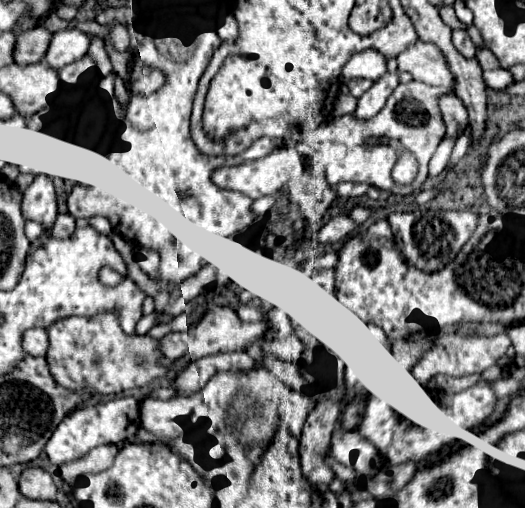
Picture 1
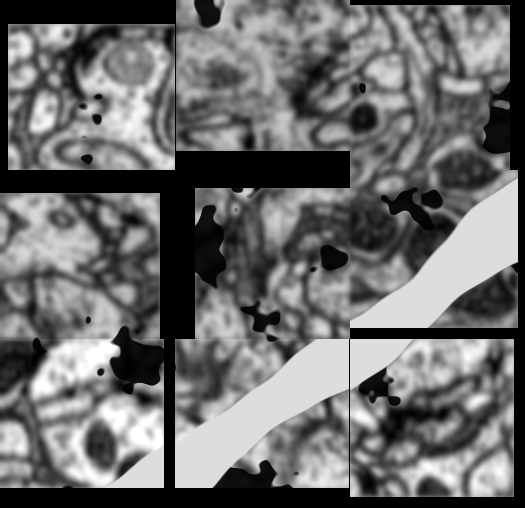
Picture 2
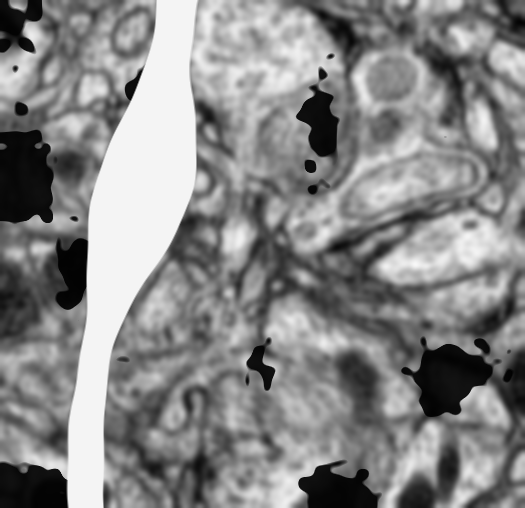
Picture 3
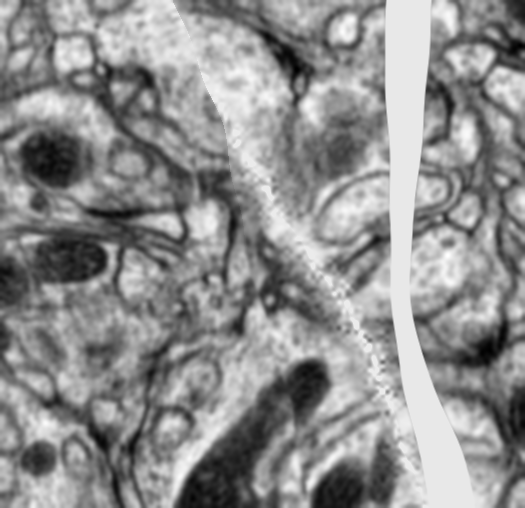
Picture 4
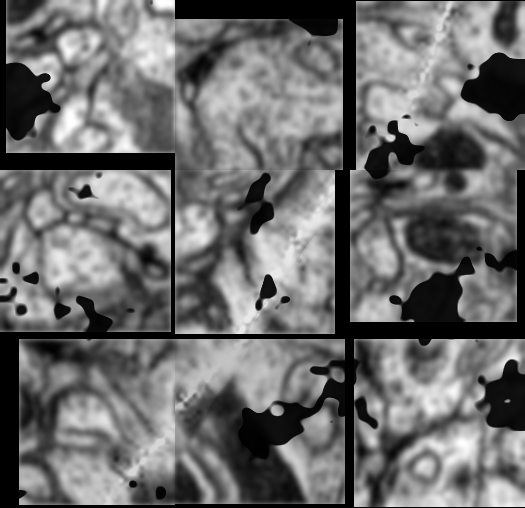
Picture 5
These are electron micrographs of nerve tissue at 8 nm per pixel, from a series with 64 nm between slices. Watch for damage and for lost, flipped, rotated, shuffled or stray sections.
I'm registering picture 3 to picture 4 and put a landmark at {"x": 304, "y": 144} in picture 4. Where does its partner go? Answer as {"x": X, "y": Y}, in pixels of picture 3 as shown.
{"x": 347, "y": 118}

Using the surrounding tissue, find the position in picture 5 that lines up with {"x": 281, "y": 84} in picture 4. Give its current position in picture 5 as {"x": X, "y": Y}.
{"x": 206, "y": 92}

